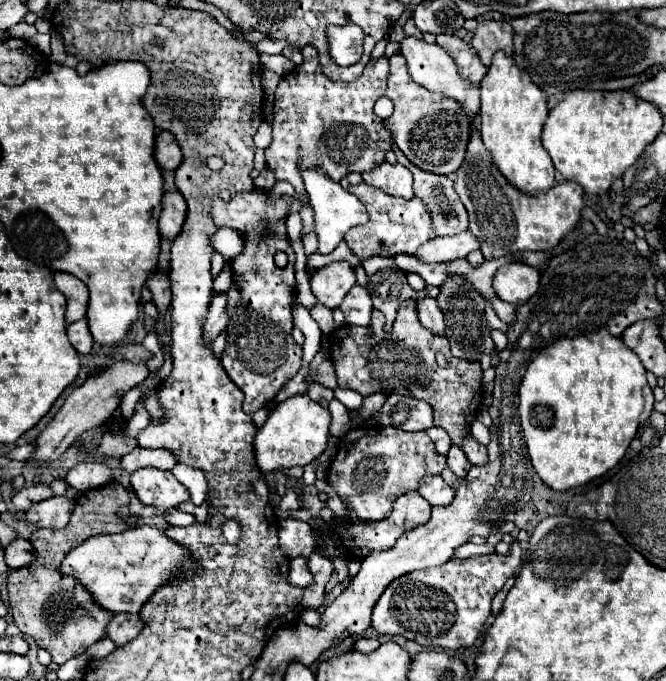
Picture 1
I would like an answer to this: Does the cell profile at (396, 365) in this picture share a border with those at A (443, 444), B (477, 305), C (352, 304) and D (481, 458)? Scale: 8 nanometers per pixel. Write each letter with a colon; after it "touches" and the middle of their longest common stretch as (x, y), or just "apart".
A: touches (446, 432)
B: touches (453, 356)
C: touches (360, 325)
D: touches (463, 439)

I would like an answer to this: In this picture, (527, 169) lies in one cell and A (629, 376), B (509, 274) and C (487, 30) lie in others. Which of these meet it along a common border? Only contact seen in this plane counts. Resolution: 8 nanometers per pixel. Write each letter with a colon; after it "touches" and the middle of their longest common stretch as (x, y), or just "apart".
A: apart
B: apart
C: touches (496, 51)

